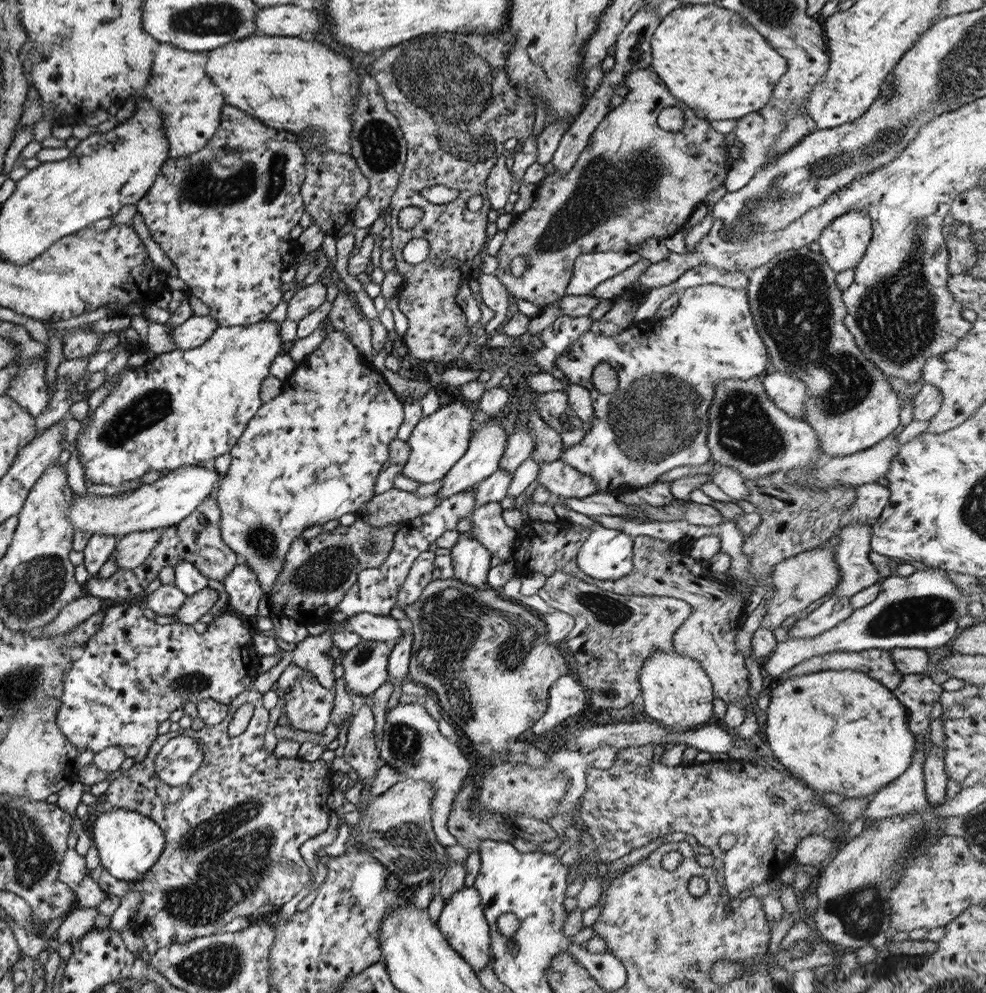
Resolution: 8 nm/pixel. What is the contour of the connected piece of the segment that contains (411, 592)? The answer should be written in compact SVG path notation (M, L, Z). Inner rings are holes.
M426 550L416 558L404 585L398 589L394 608L404 608L415 602L426 586L433 582L433 567L437 558L434 551Z

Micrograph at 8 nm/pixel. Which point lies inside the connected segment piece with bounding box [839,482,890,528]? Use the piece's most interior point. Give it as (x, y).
(871, 498)

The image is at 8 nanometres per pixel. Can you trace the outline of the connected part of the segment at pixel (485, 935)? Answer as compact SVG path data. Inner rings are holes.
M464 886L454 893L444 905L437 925L448 944L472 966L476 974L492 962L490 927L481 904L479 890L476 887Z

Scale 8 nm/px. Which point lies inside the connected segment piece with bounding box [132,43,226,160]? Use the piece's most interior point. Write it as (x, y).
(189, 103)

